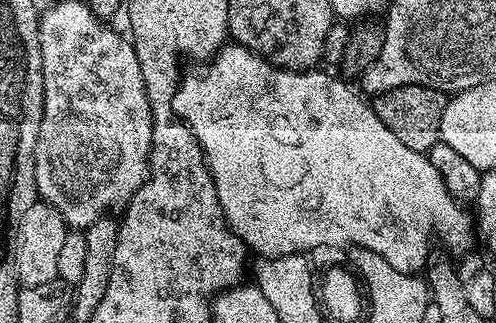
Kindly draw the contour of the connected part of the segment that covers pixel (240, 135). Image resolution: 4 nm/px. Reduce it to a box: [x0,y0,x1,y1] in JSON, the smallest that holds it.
[174,43,476,275]

